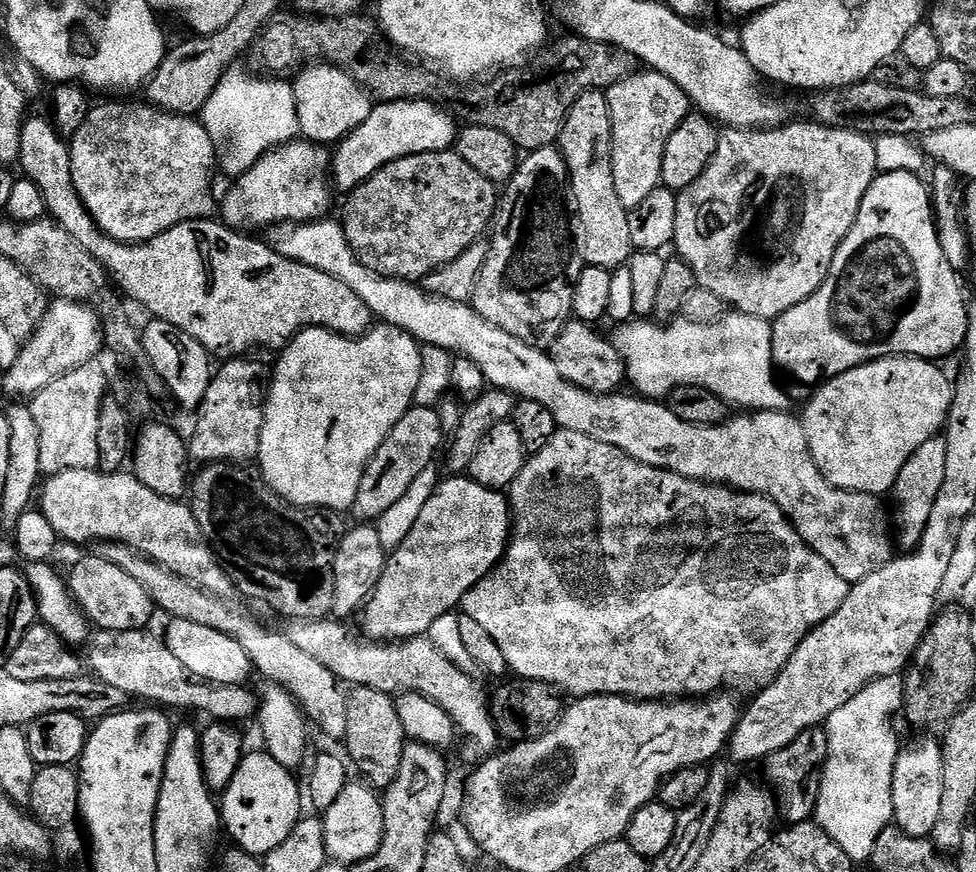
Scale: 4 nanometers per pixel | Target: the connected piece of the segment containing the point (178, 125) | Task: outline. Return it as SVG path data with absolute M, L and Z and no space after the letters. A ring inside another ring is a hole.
M147 102L141 104L96 104L86 114L86 122L82 122L82 130L70 138L70 166L74 174L74 186L86 210L92 216L94 222L110 238L114 238L123 244L142 244L146 240L153 240L158 234L170 230L176 224L181 224L184 220L206 220L217 211L218 200L212 197L212 168L218 164L218 144L213 136L204 127L199 119L191 116L179 116L173 112L164 112L160 108L154 108Z

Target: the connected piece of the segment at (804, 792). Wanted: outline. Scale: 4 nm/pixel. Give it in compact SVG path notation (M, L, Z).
M823 727L806 730L796 741L766 760L769 776L767 779L774 785L778 812L782 820L784 816L785 825L802 824L813 817L820 793L820 780L824 776L824 763L827 760L828 733Z

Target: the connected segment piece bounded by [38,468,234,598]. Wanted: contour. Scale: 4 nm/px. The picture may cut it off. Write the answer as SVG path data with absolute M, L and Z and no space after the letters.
M87 468L53 472L39 489L38 511L50 526L54 526L61 541L89 545L93 542L125 544L213 596L228 598L233 595L228 571L205 540L191 507L178 500L162 498L162 494L154 494L154 490L142 486L131 471L107 473Z

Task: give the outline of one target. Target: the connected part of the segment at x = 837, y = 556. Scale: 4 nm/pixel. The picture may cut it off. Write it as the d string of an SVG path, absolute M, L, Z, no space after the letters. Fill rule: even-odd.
M332 218L309 220L297 225L289 222L273 227L268 234L266 242L278 254L294 262L302 262L302 266L314 266L314 270L322 270L330 274L330 278L338 278L338 282L346 282L346 286L350 286L350 290L354 290L354 294L358 294L358 298L362 298L362 302L370 306L373 317L379 323L389 324L410 334L421 345L440 347L448 353L474 362L474 366L482 370L492 388L500 388L521 400L539 402L541 406L546 406L546 410L554 414L557 429L565 428L578 434L586 434L586 438L598 438L598 442L606 442L606 446L614 446L646 466L677 472L691 480L703 480L705 484L735 488L737 492L753 492L774 501L782 514L786 514L789 522L796 527L800 537L815 552L822 554L822 558L826 558L826 562L830 562L830 566L834 566L834 570L838 570L838 574L846 578L849 586L874 574L874 570L893 560L894 536L890 531L889 513L884 513L884 508L880 505L881 497L842 490L826 482L826 478L822 478L816 463L812 461L804 425L797 417L795 420L792 414L752 412L733 415L723 424L691 424L682 422L682 418L678 418L678 414L674 414L667 403L656 398L645 398L639 394L620 396L621 394L607 392L587 392L574 386L574 382L566 382L566 378L562 378L558 366L554 366L551 355L545 349L530 346L514 338L514 334L506 334L506 330L486 322L486 318L482 318L482 314L478 314L471 303L463 304L450 298L432 296L419 283L393 280L390 276L370 270L354 254L344 233L343 223L336 221L335 224Z

